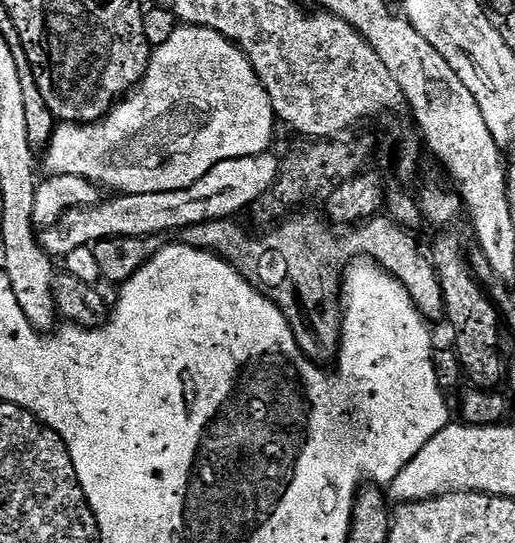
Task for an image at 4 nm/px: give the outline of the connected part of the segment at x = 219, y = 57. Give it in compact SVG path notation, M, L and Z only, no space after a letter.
M181 24L172 32L166 43L156 47L150 53L149 67L141 80L141 85L136 87L124 100L118 101L117 105L101 121L84 124L67 122L54 129L48 146L44 147L43 150L46 170L44 173L49 176L56 174L59 176L79 176L83 180L94 182L98 188L104 188L106 191L108 191L107 189L113 190L109 192L116 192L121 196L146 194L147 192L175 192L179 188L187 188L191 184L195 184L195 180L203 180L203 176L207 176L207 172L211 172L211 168L215 168L215 164L223 164L223 160L235 160L243 156L266 153L272 147L269 145L273 142L273 124L275 125L275 115L271 100L267 96L259 76L251 68L245 53L231 40L219 36L219 32L215 32L211 28Z

